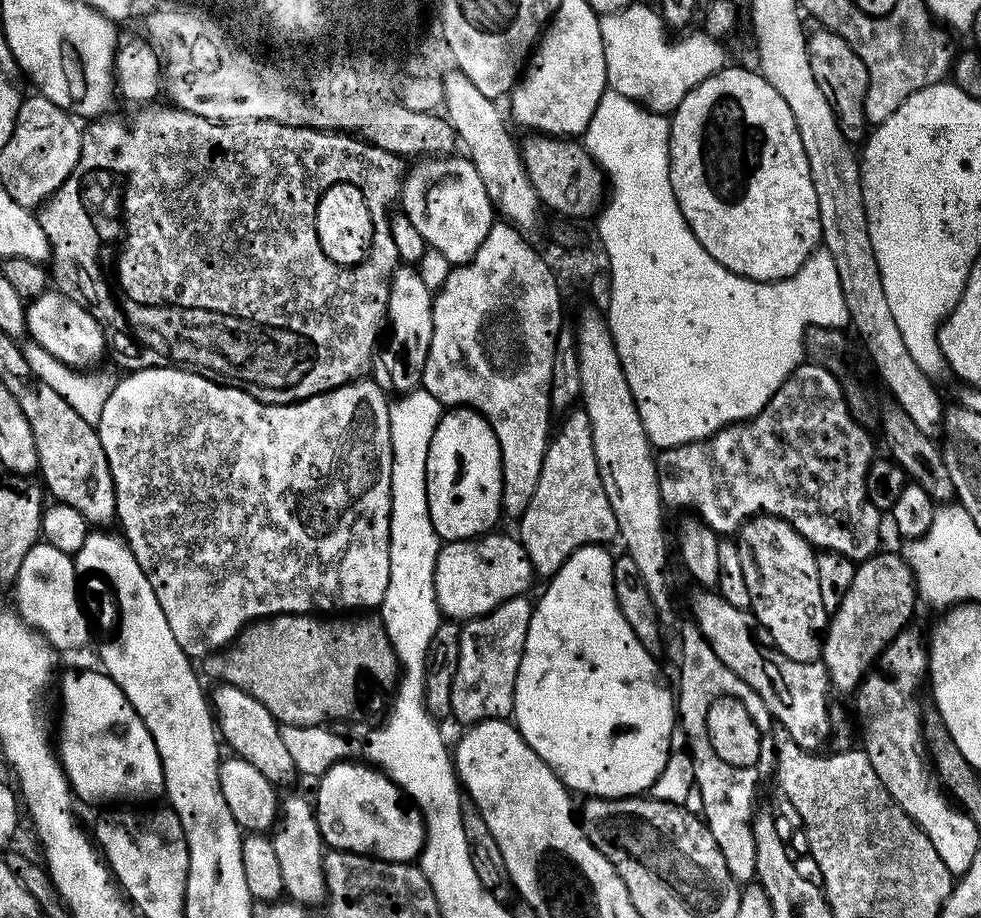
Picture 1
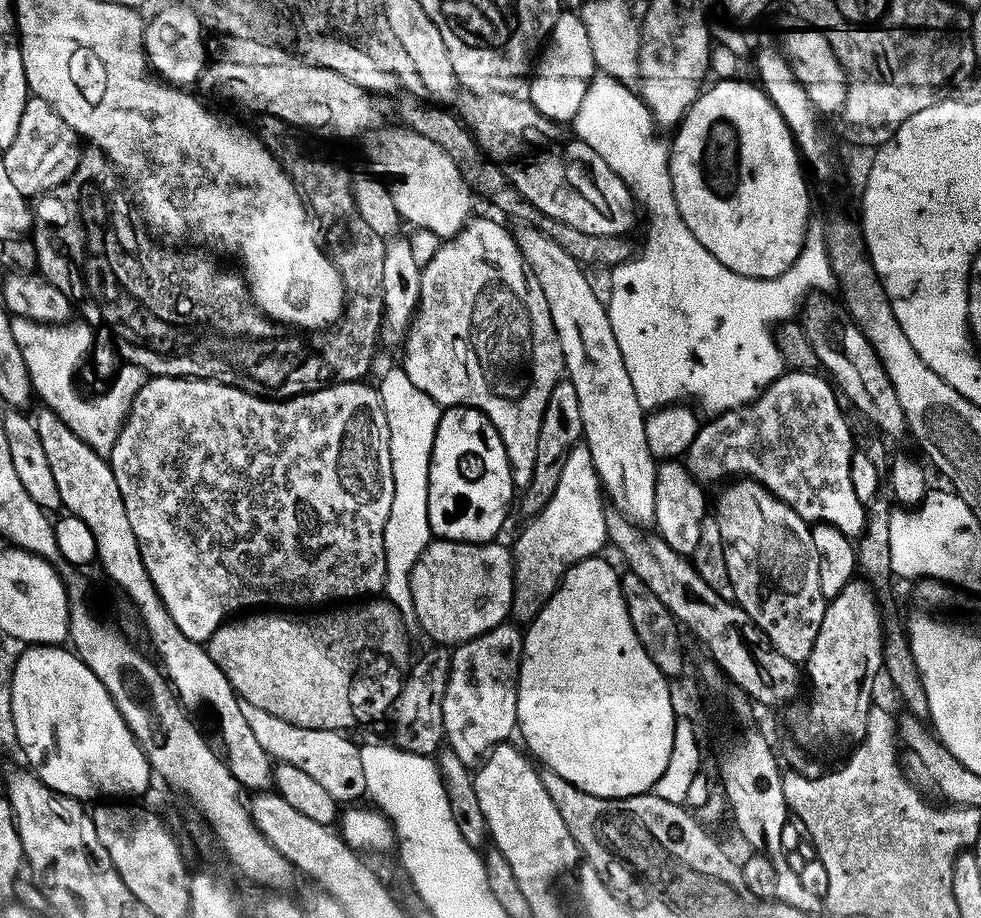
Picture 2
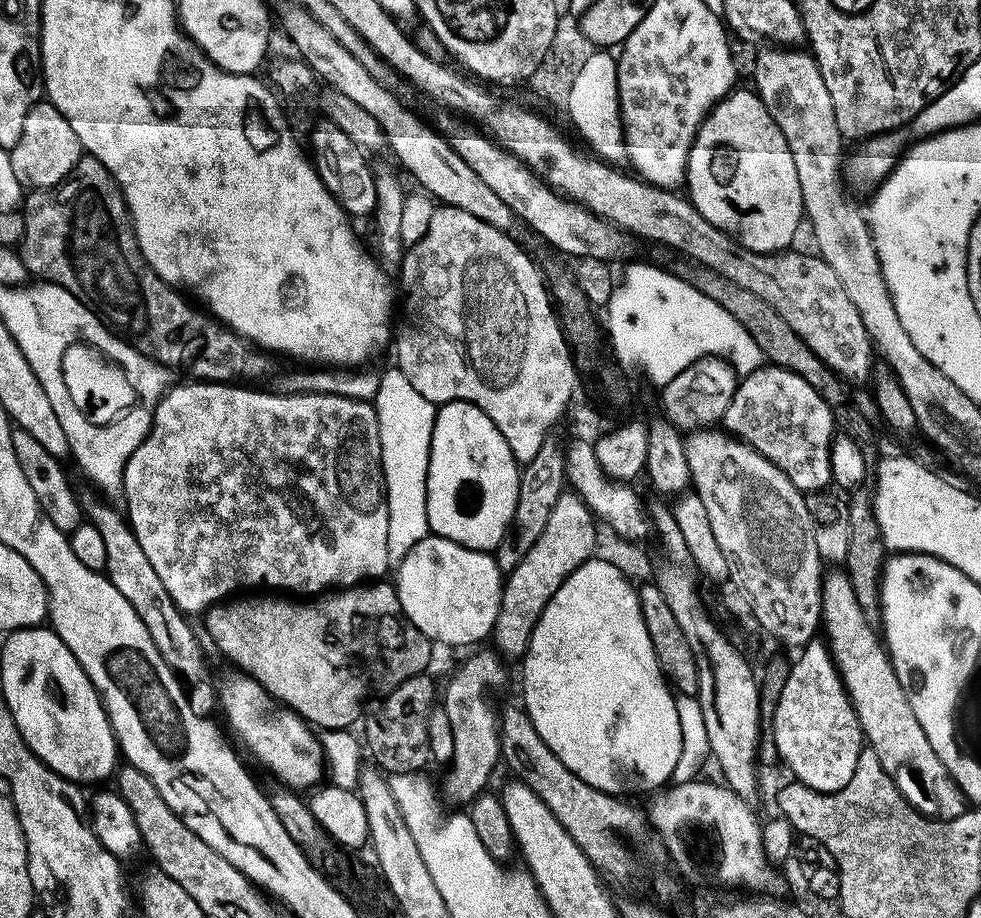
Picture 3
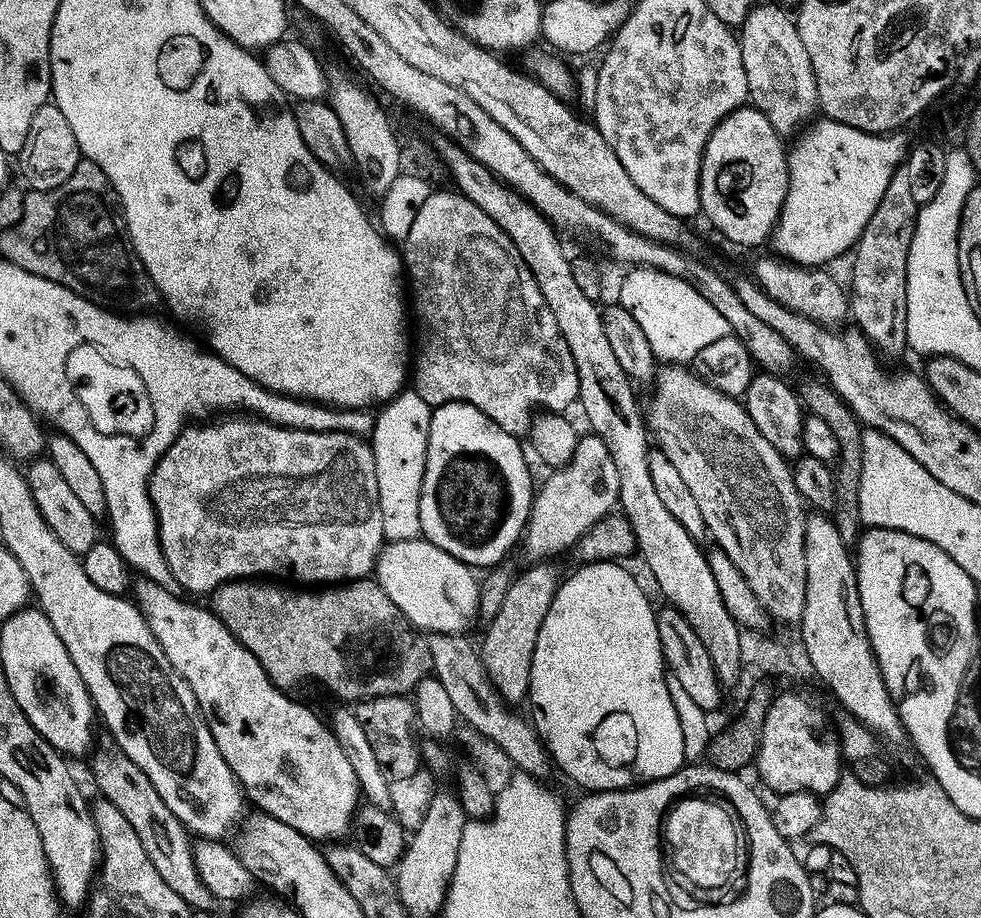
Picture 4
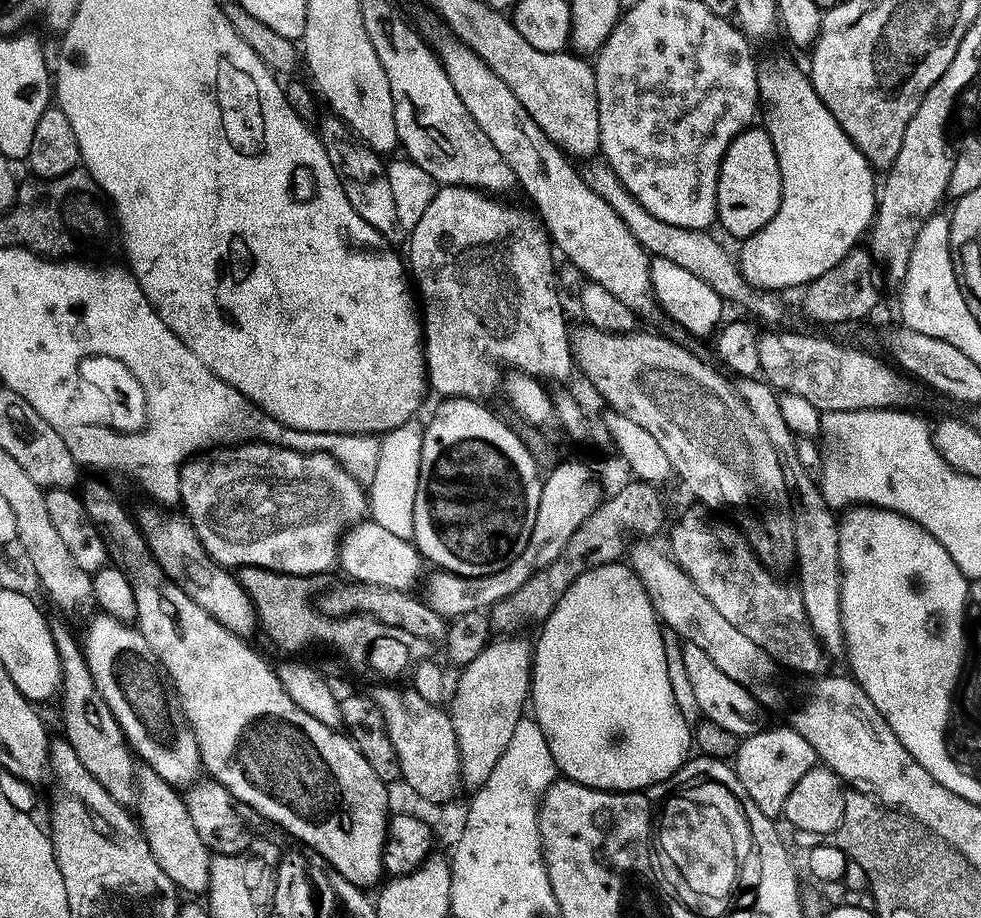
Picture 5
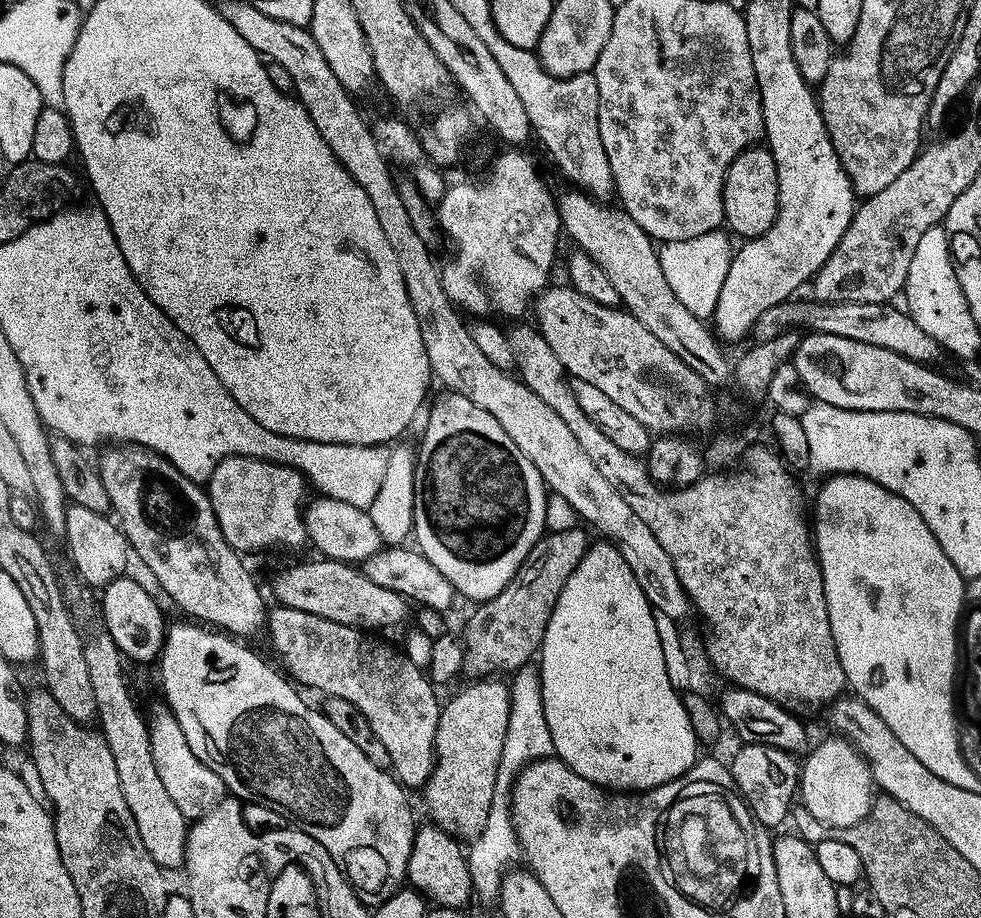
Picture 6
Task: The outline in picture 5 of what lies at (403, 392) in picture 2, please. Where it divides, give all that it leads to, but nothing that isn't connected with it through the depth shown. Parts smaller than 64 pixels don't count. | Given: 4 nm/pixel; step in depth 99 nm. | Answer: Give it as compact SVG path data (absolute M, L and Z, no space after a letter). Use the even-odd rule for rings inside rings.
M413 418L380 436L378 470L367 489L370 519L393 533L395 537L412 540L414 534L414 494L418 494L418 474L422 462L424 424Z

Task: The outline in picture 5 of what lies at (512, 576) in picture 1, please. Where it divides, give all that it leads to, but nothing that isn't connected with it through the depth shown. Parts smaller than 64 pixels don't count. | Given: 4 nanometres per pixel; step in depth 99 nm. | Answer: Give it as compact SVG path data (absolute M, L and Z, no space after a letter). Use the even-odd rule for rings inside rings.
M370 518L344 533L337 561L339 569L343 569L351 581L402 591L409 591L412 588L410 586L417 580L420 564L422 565L420 552L411 541L395 537Z

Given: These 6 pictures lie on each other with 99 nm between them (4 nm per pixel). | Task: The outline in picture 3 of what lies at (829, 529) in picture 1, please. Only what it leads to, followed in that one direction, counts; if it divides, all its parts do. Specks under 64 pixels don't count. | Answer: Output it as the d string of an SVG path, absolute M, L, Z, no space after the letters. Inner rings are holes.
M765 363L743 377L737 383L734 398L730 398L730 406L726 406L722 428L737 440L742 440L758 450L758 454L762 454L774 466L778 466L778 470L782 470L782 474L786 474L786 478L790 478L790 482L794 482L800 492L819 492L833 483L828 452L837 431L836 417L822 396L804 378L798 378L798 374L790 370L779 368L777 364Z

